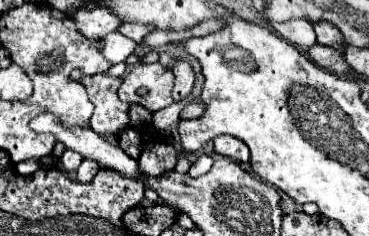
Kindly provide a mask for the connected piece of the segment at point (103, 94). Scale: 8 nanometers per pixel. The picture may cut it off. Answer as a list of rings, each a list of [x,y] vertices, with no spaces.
[[[74,71],[74,79],[84,83],[90,101],[96,107],[90,119],[90,129],[96,133],[116,135],[120,129],[128,127],[128,103],[118,99],[118,87],[122,83],[120,77],[108,77],[102,73],[82,77],[80,71]]]

